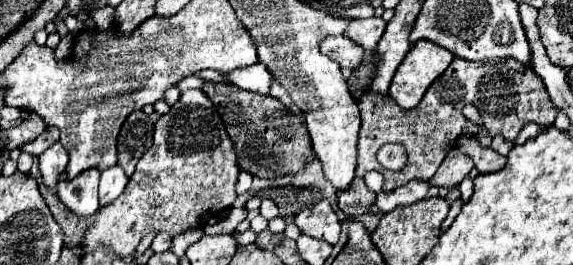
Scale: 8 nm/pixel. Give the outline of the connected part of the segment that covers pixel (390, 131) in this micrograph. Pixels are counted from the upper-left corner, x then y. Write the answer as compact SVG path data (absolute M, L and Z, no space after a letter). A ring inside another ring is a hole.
M454 56L452 64L444 70L440 78L432 82L428 92L424 94L422 102L412 108L404 110L400 108L390 96L380 96L378 92L366 92L358 106L362 114L362 128L360 128L360 142L358 142L358 166L354 180L350 186L336 194L338 208L348 216L356 218L370 210L370 206L376 200L376 192L372 192L364 184L364 174L370 170L378 170L384 176L382 192L390 192L398 186L408 184L410 180L430 180L432 174L438 170L442 160L446 158L448 150L456 146L456 140L462 134L476 134L480 128L466 120L462 116L462 108L466 104L474 104L484 120L484 128L490 132L490 136L504 136L506 140L514 142L518 132L526 122L536 122L540 126L550 126L556 120L556 106L552 104L544 82L536 72L532 72L530 64L518 62L514 58L502 58L502 60L488 60L488 62L470 62L464 58ZM492 92L512 92L504 98L494 98ZM388 142L400 142L408 150L408 162L402 170L392 172L384 170L378 160L376 152L380 146Z

